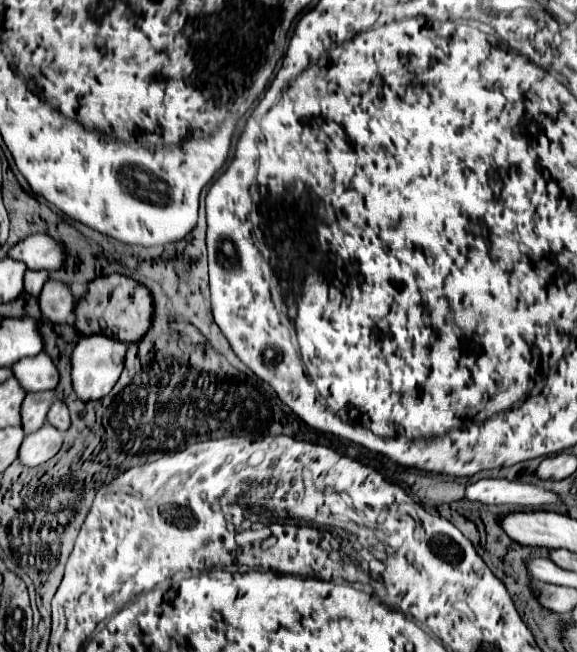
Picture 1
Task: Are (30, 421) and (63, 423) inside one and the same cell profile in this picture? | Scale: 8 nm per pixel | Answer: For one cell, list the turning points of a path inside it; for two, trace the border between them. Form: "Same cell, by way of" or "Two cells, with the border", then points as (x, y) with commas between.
Two cells, with the border (47, 424), (47, 414), (50, 405), (57, 398)

